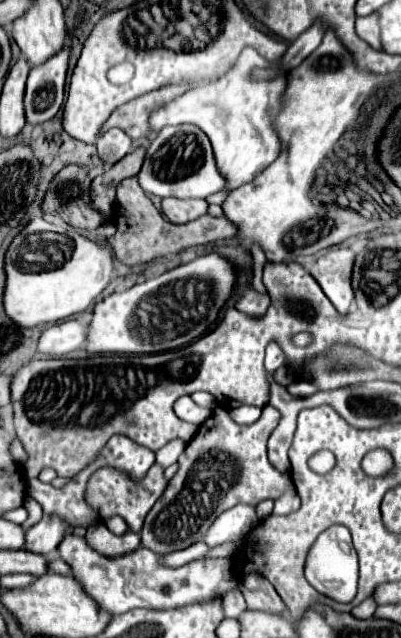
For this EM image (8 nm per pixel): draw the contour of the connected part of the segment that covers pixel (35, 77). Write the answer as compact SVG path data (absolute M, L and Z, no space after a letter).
M70 33L68 43L62 47L60 53L52 55L48 63L42 63L40 67L32 67L26 83L26 121L36 125L52 119L64 97L64 79L68 71L68 59L70 59Z

